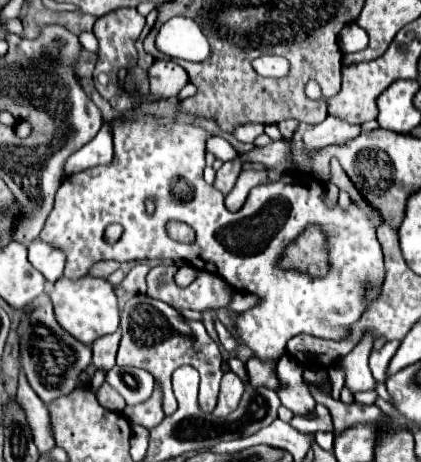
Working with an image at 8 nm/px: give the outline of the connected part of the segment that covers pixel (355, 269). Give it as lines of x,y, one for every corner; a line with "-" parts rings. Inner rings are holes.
141,113
141,117
125,117
125,119
123,119
123,117
117,117
117,119
111,121
111,129
113,129
113,143
115,143
115,159
113,159
113,163
111,163
111,165
91,167
91,169
85,169
85,171
81,171
81,173
73,173
73,175
69,175
69,177
65,177
63,183
61,183
61,187
59,187
59,191
57,191
57,195
55,195
55,207
53,207
53,211
51,211
51,215
49,215
47,223
45,223
45,229
41,231
41,239
43,239
43,241
49,241
49,243
53,243
53,245
57,245
57,247
61,247
61,249
65,251
65,255
67,255
65,277
67,277
67,279
85,277
85,275
89,273
89,269
91,269
97,261
101,261
101,259
115,259
115,261
119,261
119,263
123,263
123,261
133,261
133,259
183,259
183,261
187,261
189,265
193,265
195,269
221,275
235,291
251,293
251,295
257,295
257,299
259,299
255,307
247,309
245,313
241,313
241,315
237,317
235,329
237,329
239,341
241,341
243,345
247,345
247,347
253,351
253,355
259,357
261,361
279,361
279,359
287,353
287,349
285,349
285,347
287,347
287,341
289,341
291,337
299,335
299,333
309,333
309,335
315,335
315,337
321,337
321,339
333,339
333,341
343,341
343,339
347,339
347,337
351,335
351,325
359,321
361,313
365,311
367,299
373,299
373,295
377,295
377,287
381,285
381,275
383,275
383,253
381,253
381,245
379,245
379,241
377,241
377,237
375,237
375,229
377,229
377,225
379,225
379,217
373,213
371,207
369,207
369,211
363,211
363,209
361,209
357,203
353,203
353,201
351,201
351,205
349,205
347,209
341,209
339,203
337,203
335,207
329,207
329,205
325,205
325,197
327,197
325,183
319,183
315,177
311,177
311,181
309,181
309,177
307,177
305,173
301,173
301,171
287,171
287,173
281,175
279,181
263,183
263,185
253,187
253,189
249,191
249,195
247,195
245,205
243,205
237,213
231,213
231,211
227,211
225,205
223,205
223,195
221,195
215,187
211,187
211,185
207,185
207,183
203,181
205,151
207,151
207,149
205,149
205,145
207,145
205,139
211,137
211,133
209,133
207,129
203,129
201,125
191,125
191,123
183,123
183,121
177,121
177,119
159,119
159,117
155,117
153,113
-
147,197
155,197
155,199
157,199
157,209
155,209
153,215
149,215
147,209
145,209
145,199
147,199
-
169,221
181,221
181,223
191,225
193,231
195,231
195,241
189,243
189,245
183,245
183,243
179,243
179,241
173,241
173,239
169,237
169,233
167,233
167,223
169,223
-
111,223
119,223
119,225
123,227
123,235
121,235
115,243
107,243
105,237
103,237
103,231
105,231
107,225
111,225
-
313,223
325,227
325,231
327,231
327,235
329,235
329,249
331,249
331,271
329,271
329,275
323,277
323,279
311,279
309,275
299,273
299,271
281,271
281,269
277,269
277,259
281,257
283,247
287,247
307,225
313,225

